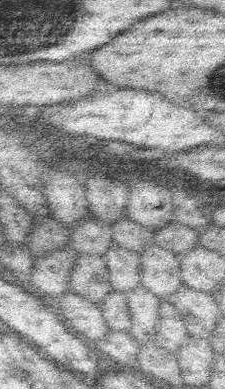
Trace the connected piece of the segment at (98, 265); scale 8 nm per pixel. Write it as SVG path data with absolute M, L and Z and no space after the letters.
M78 253L71 266L69 287L71 291L81 294L83 298L91 300L95 306L101 307L101 303L106 298L107 291L112 289L112 285L108 279L108 269L101 255Z

